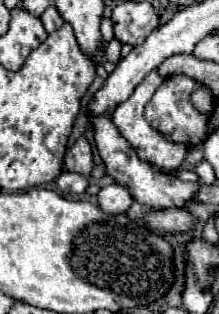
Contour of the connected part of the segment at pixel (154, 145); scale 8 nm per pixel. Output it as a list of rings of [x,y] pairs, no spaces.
[[[152,70],[152,72],[134,88],[132,96],[116,106],[116,110],[112,112],[112,122],[116,124],[116,128],[120,130],[120,134],[134,146],[134,150],[138,152],[138,156],[140,156],[142,160],[154,164],[156,168],[160,168],[160,170],[164,170],[164,172],[170,172],[172,168],[178,168],[178,166],[182,164],[182,160],[184,160],[184,156],[186,156],[190,144],[186,144],[186,142],[172,142],[168,136],[164,136],[164,134],[160,134],[158,130],[154,130],[154,128],[146,122],[146,118],[144,118],[144,108],[146,108],[146,104],[150,102],[150,98],[154,96],[154,92],[160,88],[162,82],[166,82],[166,78],[162,78],[162,76],[158,74],[158,70]]]

